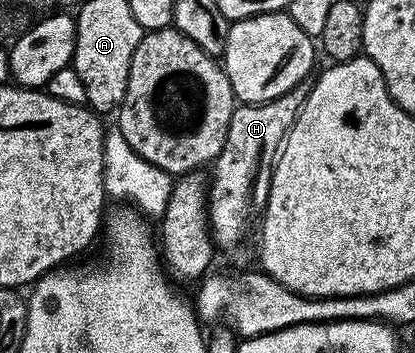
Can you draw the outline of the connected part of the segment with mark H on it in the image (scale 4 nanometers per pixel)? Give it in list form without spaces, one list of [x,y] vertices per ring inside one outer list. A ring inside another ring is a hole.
[[[300,82],[277,99],[263,101],[261,105],[237,104],[230,119],[230,131],[222,151],[217,155],[210,173],[208,190],[208,224],[212,240],[217,246],[228,249],[244,237],[252,208],[256,205],[256,193],[263,194],[272,179],[272,164],[275,162],[290,127],[298,119],[302,107],[312,90],[309,82]]]

